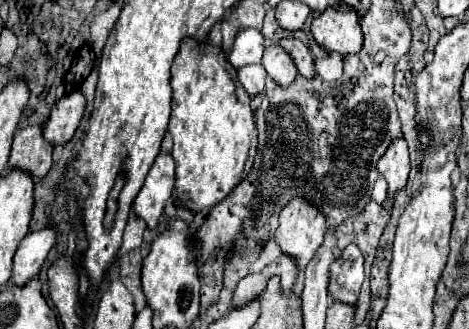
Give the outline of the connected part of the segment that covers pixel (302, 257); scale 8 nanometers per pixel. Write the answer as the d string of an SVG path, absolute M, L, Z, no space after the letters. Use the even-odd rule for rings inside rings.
M295 196L293 200L289 200L281 214L279 214L279 228L275 232L275 242L281 246L281 250L289 256L293 256L297 260L297 268L299 268L299 278L293 286L295 294L301 294L303 290L303 270L309 264L309 260L315 256L317 248L323 244L323 234L325 234L325 214L321 212L319 206L315 206L307 196Z

